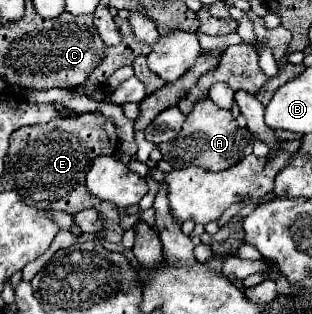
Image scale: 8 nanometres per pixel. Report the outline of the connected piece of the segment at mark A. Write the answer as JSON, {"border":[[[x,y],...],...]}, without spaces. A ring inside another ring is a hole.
{"border":[[[211,98],[199,100],[193,104],[191,114],[187,116],[181,132],[177,134],[175,140],[159,144],[159,150],[163,154],[163,160],[167,160],[171,166],[181,168],[181,166],[203,166],[211,172],[227,170],[245,156],[251,154],[253,150],[253,136],[247,128],[239,128],[237,120],[233,118],[231,110],[219,108]]]}

